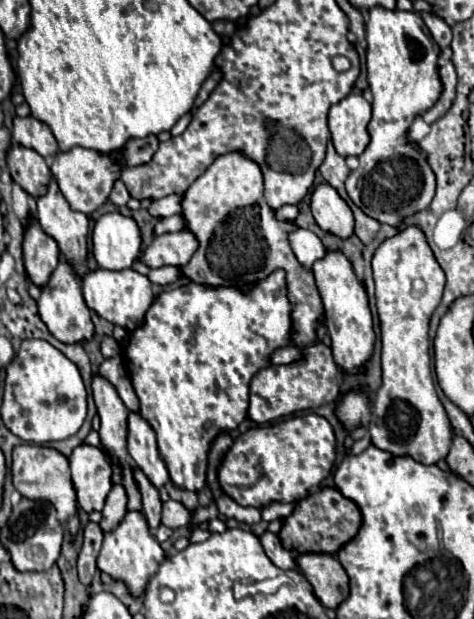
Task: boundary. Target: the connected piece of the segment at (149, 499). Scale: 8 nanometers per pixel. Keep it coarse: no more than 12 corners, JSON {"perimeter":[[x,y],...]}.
{"perimeter":[[139,467],[133,479],[143,497],[143,513],[149,529],[161,525],[161,499],[153,483]]}

